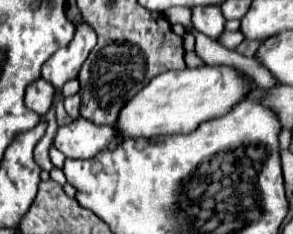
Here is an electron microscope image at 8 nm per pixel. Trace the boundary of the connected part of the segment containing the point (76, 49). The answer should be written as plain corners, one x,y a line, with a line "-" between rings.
85,21
75,23
75,37
73,41
63,49
57,51
45,65
41,71
41,77
45,81
49,81
55,87
61,87
65,81
77,77
79,65
87,59
89,51
95,47
97,35
91,29
91,25
87,25

